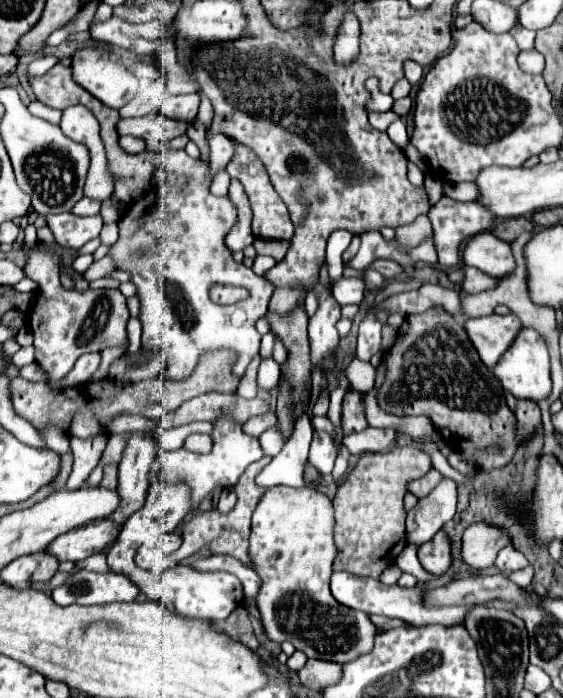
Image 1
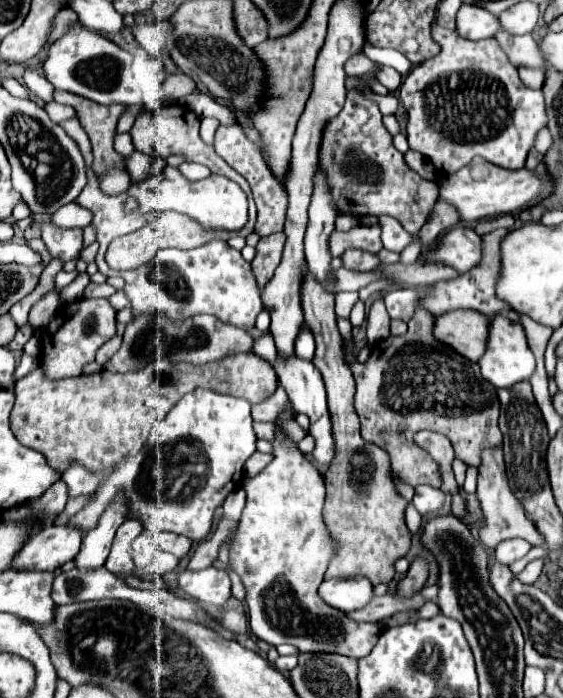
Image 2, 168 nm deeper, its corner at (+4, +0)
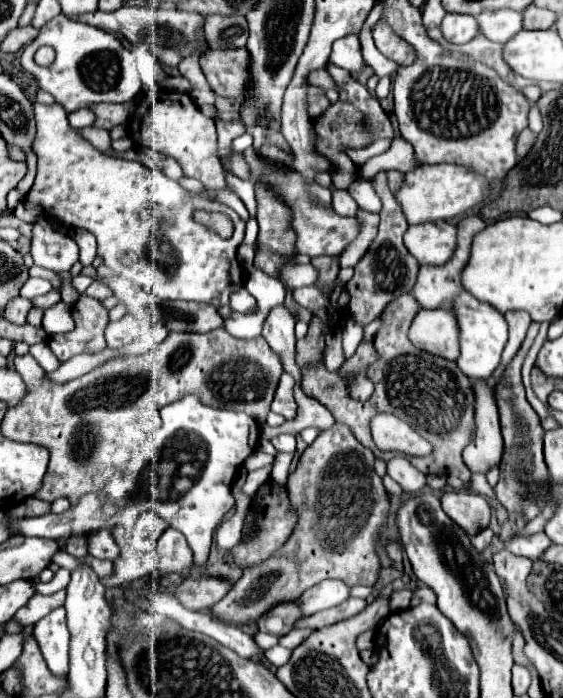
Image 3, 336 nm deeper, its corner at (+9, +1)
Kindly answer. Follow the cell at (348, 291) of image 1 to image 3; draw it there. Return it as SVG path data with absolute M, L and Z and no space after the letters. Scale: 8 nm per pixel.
M450 222L410 226L404 236L408 252L424 266L442 266L456 252L456 226Z

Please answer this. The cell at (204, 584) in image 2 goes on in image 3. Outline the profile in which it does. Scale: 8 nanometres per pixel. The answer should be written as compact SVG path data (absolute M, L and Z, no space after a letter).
M186 394L162 408L162 428L134 456L126 470L114 474L98 492L90 492L62 514L24 518L14 524L14 532L40 538L70 538L94 534L102 528L132 524L142 512L156 510L170 528L185 535L194 550L194 564L204 574L204 564L213 541L214 530L234 508L232 484L238 466L258 444L258 422L244 412L212 408L196 394Z

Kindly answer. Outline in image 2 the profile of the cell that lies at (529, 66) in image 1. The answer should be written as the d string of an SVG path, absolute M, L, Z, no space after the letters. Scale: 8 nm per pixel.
M521 67L521 69L519 69L519 77L521 77L521 81L523 81L527 87L533 87L533 89L541 89L541 87L543 87L543 81L545 81L545 73L543 73L541 69Z

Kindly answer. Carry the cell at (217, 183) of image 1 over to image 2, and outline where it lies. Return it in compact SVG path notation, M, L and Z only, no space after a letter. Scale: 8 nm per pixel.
M203 119L201 121L201 137L205 143L213 143L213 135L215 135L217 127L219 127L217 119Z

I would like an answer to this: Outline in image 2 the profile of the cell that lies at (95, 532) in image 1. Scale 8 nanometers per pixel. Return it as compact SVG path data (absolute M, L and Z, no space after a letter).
M51 525L33 533L23 549L13 557L11 569L23 571L55 571L63 563L71 561L81 547L83 533L69 529L67 525Z

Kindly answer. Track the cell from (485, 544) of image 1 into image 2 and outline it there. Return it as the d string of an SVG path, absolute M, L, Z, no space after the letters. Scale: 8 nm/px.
M499 445L499 449L485 449L483 451L483 459L481 465L477 467L479 471L479 485L477 485L477 497L481 501L481 509L485 513L485 525L481 525L479 529L479 539L485 547L497 547L501 541L505 539L513 539L513 537L521 537L525 541L529 541L531 545L543 545L543 537L539 535L537 527L531 525L531 521L527 519L521 501L513 495L509 481L507 481L507 473L505 473L505 461L503 461L503 449Z

